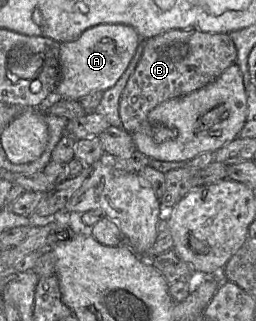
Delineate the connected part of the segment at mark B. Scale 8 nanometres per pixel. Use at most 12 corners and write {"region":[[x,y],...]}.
{"region":[[228,33],[144,40],[119,102],[122,128],[175,138],[148,114],[235,63]]}

